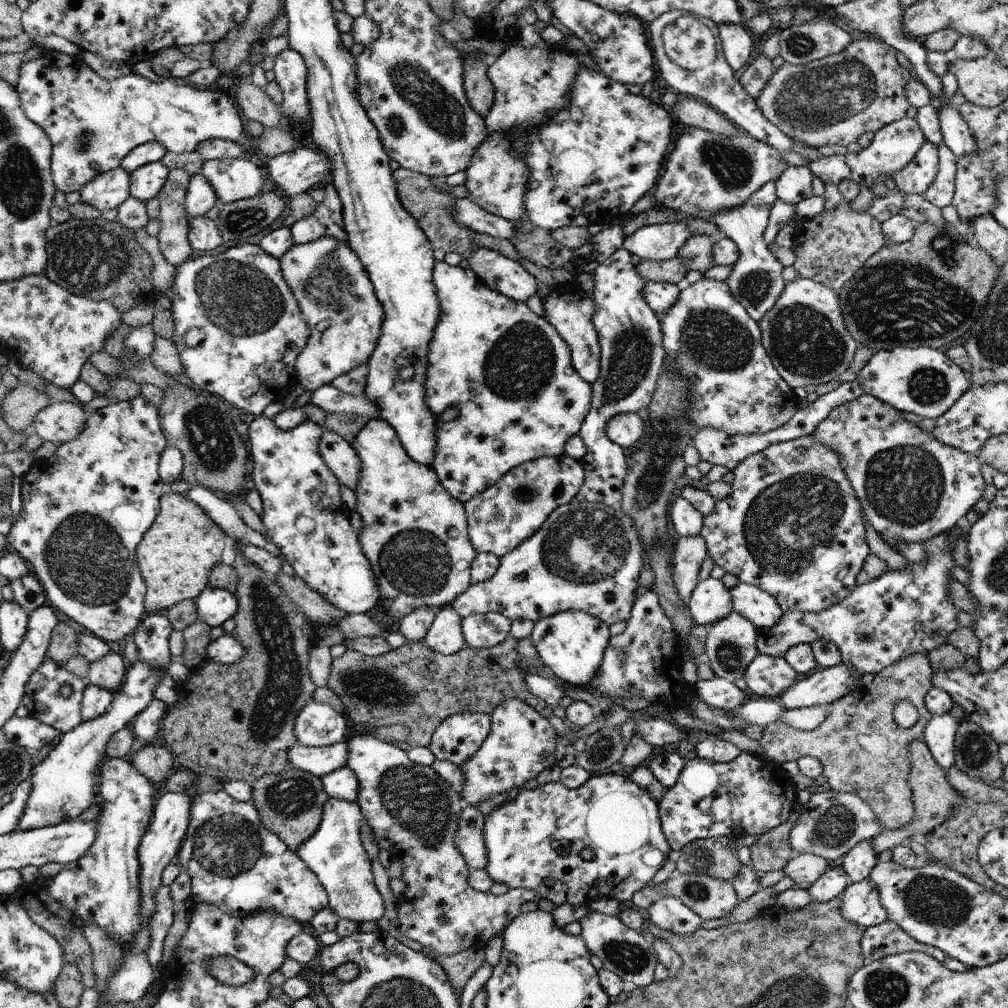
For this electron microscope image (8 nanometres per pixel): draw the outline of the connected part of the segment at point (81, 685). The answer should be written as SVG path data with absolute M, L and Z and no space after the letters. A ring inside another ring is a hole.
M45 658L40 668L30 676L21 704L26 706L32 718L59 730L63 735L82 722L81 702L86 686L87 682L70 674L63 665L52 662L50 658ZM64 684L71 688L71 694L68 697L60 693L60 688Z

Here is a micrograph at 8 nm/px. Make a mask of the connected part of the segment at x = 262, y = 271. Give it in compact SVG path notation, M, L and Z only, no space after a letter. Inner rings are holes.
M242 243L238 245L227 246L224 250L218 251L215 256L212 254L203 254L200 256L190 258L182 264L176 266L176 271L174 275L172 293L172 302L170 309L172 311L172 318L174 319L175 330L173 341L177 345L178 354L181 355L182 361L182 377L185 378L194 388L200 389L203 393L214 394L222 400L226 400L231 406L236 406L244 412L248 412L254 416L261 416L264 412L264 408L272 402L283 402L287 398L287 394L291 394L291 391L295 390L295 387L302 387L302 382L298 380L297 373L297 357L298 354L302 353L302 350L306 347L306 342L309 342L310 338L310 327L305 323L305 318L302 318L302 310L292 294L292 290L288 284L286 284L286 279L282 276L281 261L274 258L273 255L266 254L265 250L262 250L260 245ZM192 328L198 328L198 330L204 330L206 336L202 338L203 343L198 344L197 348L190 348L186 346L184 341L184 336L188 330Z

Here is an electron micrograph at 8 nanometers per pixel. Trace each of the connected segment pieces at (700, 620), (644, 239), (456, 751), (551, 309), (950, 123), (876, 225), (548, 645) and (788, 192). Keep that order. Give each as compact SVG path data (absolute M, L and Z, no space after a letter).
M710 576L704 582L697 582L687 606L695 624L702 626L712 626L733 611L730 589L720 579Z
M684 221L647 225L630 236L626 235L623 247L636 261L670 259L678 256L680 248L692 235L691 228Z
M463 712L446 717L434 731L429 745L436 760L449 760L462 768L490 734L489 714Z
M568 277L565 284L550 289L546 298L542 299L544 318L549 322L563 338L571 350L571 361L574 370L582 380L588 384L594 384L600 376L601 346L592 317L594 316L594 298L591 291L585 291L577 281Z
M943 104L938 110L938 124L942 141L957 158L978 154L978 146L974 142L974 134L968 124L962 120L958 109L953 105Z
M848 201L840 202L835 209L824 210L814 218L796 222L794 247L796 262L793 267L800 277L812 279L834 290L835 293L848 282L864 263L886 245L881 223L867 211L855 211Z
M566 610L548 618L540 618L534 623L530 635L541 662L553 676L564 680L565 684L590 692L597 692L595 679L610 637L609 625L582 610Z
M789 166L776 181L776 194L782 202L798 204L812 194L813 172L806 166Z

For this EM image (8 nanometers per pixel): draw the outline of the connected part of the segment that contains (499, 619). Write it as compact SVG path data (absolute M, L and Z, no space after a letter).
M496 612L476 613L461 620L466 647L474 650L492 648L510 635L511 620Z

